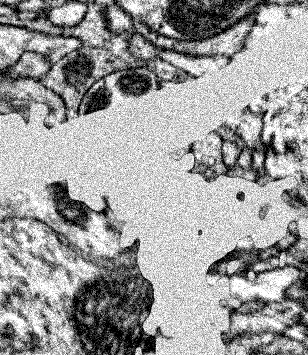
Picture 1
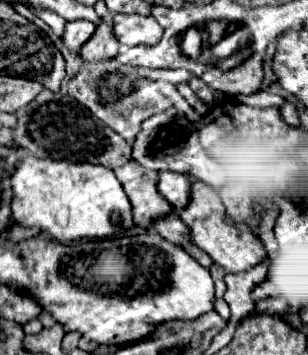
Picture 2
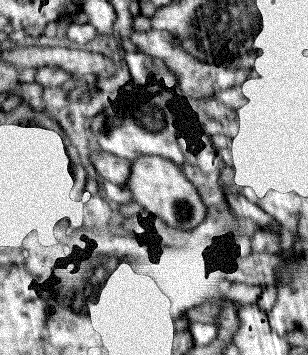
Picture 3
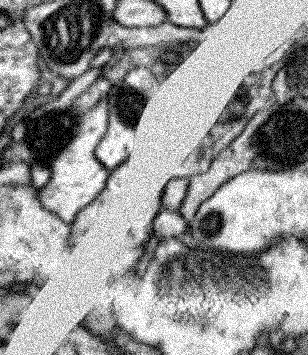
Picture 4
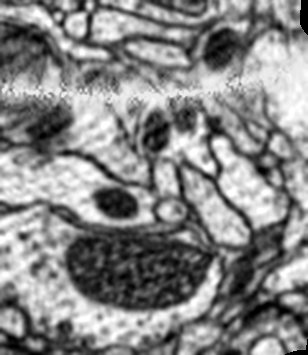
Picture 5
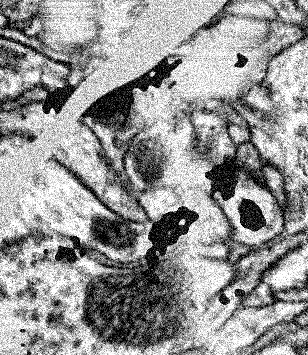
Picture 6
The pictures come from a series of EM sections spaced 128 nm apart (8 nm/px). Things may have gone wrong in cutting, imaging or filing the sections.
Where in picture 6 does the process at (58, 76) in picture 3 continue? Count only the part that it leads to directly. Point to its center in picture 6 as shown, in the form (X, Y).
(38, 94)

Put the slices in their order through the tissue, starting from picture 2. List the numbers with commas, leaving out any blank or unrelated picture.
2, 4, 5, 6, 1, 3

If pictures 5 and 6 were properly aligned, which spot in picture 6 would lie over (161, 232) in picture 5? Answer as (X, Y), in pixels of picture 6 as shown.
(172, 257)

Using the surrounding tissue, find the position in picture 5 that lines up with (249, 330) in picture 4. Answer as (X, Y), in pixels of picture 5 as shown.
(75, 314)

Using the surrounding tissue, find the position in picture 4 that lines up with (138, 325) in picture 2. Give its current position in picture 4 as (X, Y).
(182, 343)

